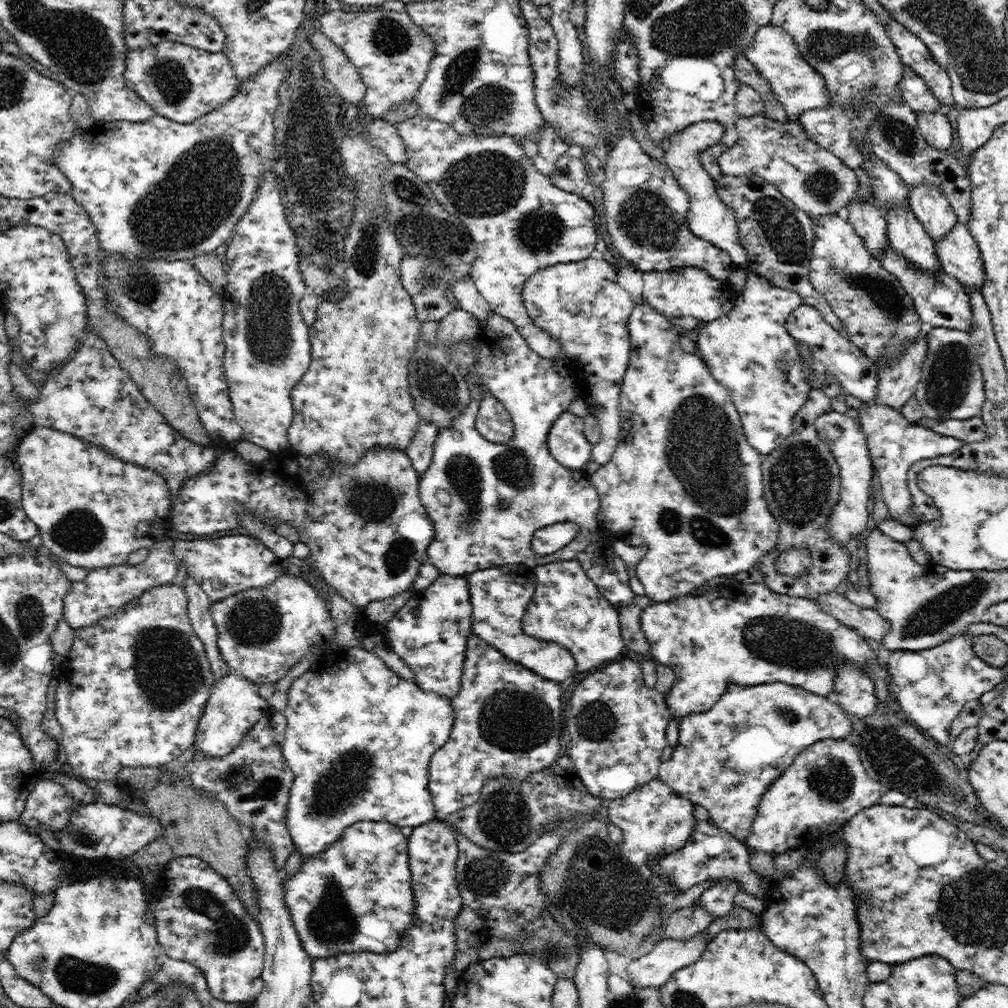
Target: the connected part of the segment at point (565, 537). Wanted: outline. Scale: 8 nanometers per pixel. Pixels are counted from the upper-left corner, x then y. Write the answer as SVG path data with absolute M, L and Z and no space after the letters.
M570 521L549 524L533 534L532 549L540 556L552 554L574 540L579 529L577 523Z

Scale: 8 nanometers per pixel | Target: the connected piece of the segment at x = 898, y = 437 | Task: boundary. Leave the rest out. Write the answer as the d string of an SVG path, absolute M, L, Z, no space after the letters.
M875 400L862 403L858 410L858 419L860 419L862 433L867 438L873 468L880 478L883 501L888 507L891 518L916 528L920 519L914 513L914 501L907 485L907 470L920 459L952 454L964 442L960 439L945 438L931 429L922 428L908 421L901 411L880 405Z

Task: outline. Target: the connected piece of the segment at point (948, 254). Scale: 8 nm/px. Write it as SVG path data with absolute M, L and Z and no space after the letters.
M957 222L950 234L934 242L936 254L941 262L941 269L956 278L965 287L966 292L970 289L982 290L984 276L984 259L981 257L975 238L972 236L967 225Z

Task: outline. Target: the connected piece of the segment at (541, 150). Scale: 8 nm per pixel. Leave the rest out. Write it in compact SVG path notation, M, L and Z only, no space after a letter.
M544 122L540 134L538 134L538 154L534 158L534 166L550 179L550 174L556 168L558 156L562 156L569 146L555 133L555 128L552 128L547 122Z

